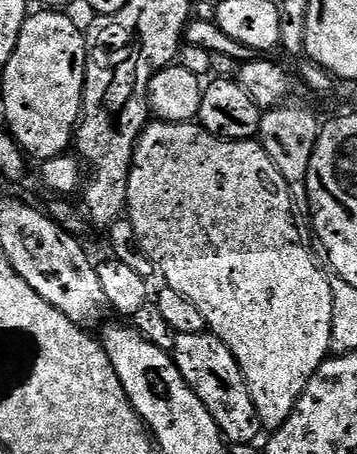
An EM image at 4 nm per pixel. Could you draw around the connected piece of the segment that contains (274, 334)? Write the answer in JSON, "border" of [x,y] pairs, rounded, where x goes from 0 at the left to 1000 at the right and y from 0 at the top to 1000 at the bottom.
{"border":[[[429,267],[403,280],[403,293],[381,311],[381,341],[370,348],[370,377],[359,399],[359,460],[353,478],[375,493],[375,511],[387,511],[392,544],[406,568],[434,577],[445,610],[459,610],[457,628],[487,643],[510,643],[532,670],[555,676],[555,687],[577,696],[583,727],[602,736],[633,767],[667,793],[678,811],[678,828],[695,848],[700,881],[711,881],[711,899],[728,919],[728,936],[742,949],[770,952],[790,943],[824,907],[835,881],[868,846],[868,837],[905,797],[922,789],[930,767],[930,707],[936,705],[936,652],[919,623],[922,606],[910,588],[874,570],[857,535],[840,526],[840,507],[829,500],[829,480],[818,474],[824,447],[818,425],[773,363],[756,352],[725,311],[641,313],[583,295],[557,275],[535,269]]]}

